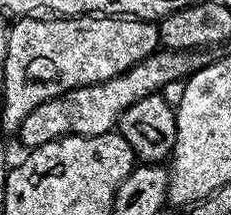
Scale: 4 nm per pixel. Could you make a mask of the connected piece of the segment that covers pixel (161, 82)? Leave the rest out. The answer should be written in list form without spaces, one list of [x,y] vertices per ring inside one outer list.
[[[159,48],[148,57],[123,69],[120,75],[113,75],[111,79],[104,80],[102,83],[70,89],[65,94],[38,105],[22,122],[19,137],[27,142],[27,147],[36,148],[66,135],[109,134],[117,127],[122,113],[133,108],[136,100],[161,92],[168,84],[189,78],[201,66],[206,66],[211,61],[211,51],[206,48],[201,50]]]

